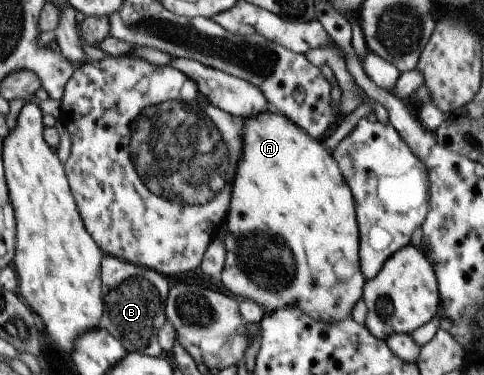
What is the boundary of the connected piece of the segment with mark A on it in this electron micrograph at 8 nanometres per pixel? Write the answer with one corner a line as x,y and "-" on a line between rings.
269,110
243,119
240,138
239,167
231,185
221,239
226,249
221,283
229,293
254,301
267,312
297,306
316,322
349,318
351,308
362,297
366,279
358,262
353,196
329,150
283,114

